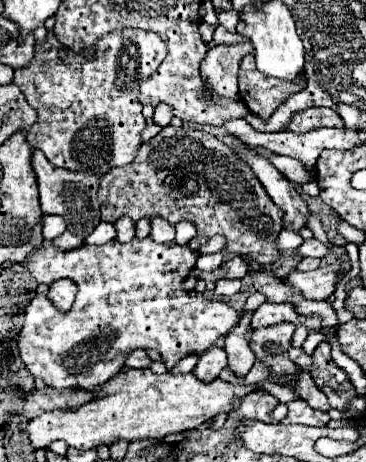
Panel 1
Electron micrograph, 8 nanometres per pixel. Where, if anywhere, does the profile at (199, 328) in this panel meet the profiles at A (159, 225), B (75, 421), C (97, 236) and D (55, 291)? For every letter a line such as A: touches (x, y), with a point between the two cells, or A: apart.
A: touches (159, 242)
B: touches (109, 379)
C: touches (99, 244)
D: touches (73, 301)

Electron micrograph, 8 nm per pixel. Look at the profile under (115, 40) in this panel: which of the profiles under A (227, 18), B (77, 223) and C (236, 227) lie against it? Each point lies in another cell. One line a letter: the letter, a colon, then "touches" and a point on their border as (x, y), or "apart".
A: apart
B: touches (47, 158)
C: touches (127, 163)

